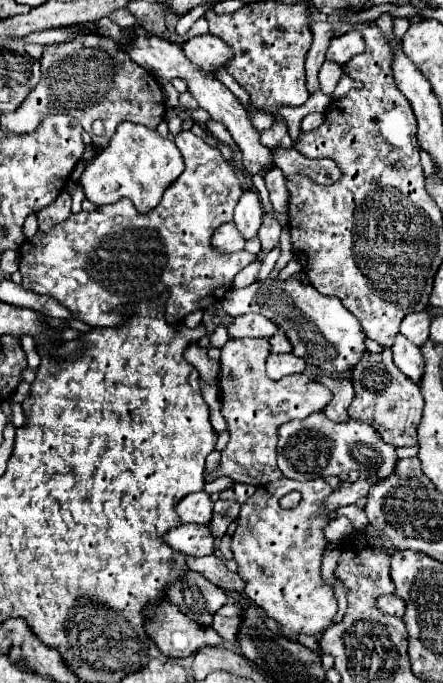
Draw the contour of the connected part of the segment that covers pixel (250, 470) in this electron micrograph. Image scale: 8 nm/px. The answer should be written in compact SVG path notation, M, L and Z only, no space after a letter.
M260 337L260 339L230 339L226 345L220 349L222 359L220 359L220 389L222 389L222 415L226 417L228 423L228 433L230 441L222 451L220 467L212 473L206 475L206 481L214 481L218 477L230 477L232 481L238 483L250 483L260 487L262 483L270 483L274 479L280 479L282 473L278 471L276 465L276 443L278 443L278 427L292 421L292 419L306 419L312 413L324 411L324 407L332 401L332 393L320 385L318 381L312 381L308 375L290 375L280 381L272 381L266 377L265 363L270 355L270 339Z

